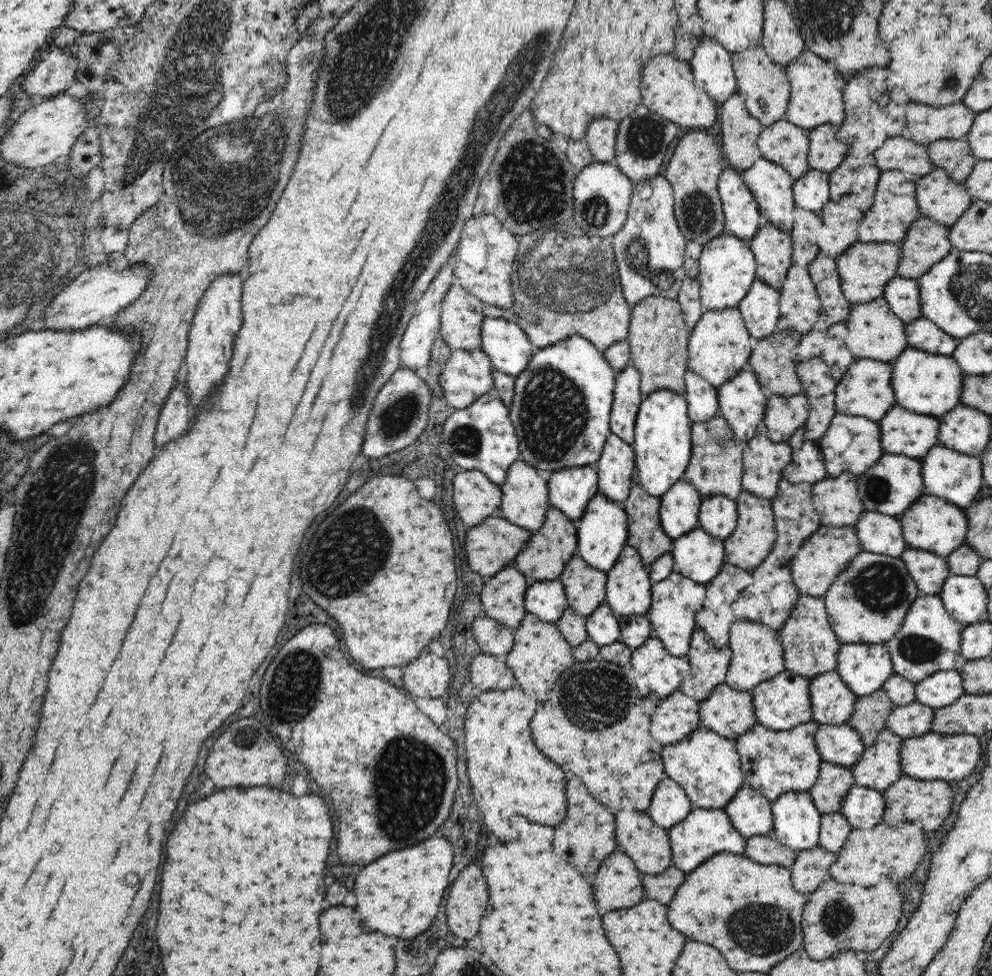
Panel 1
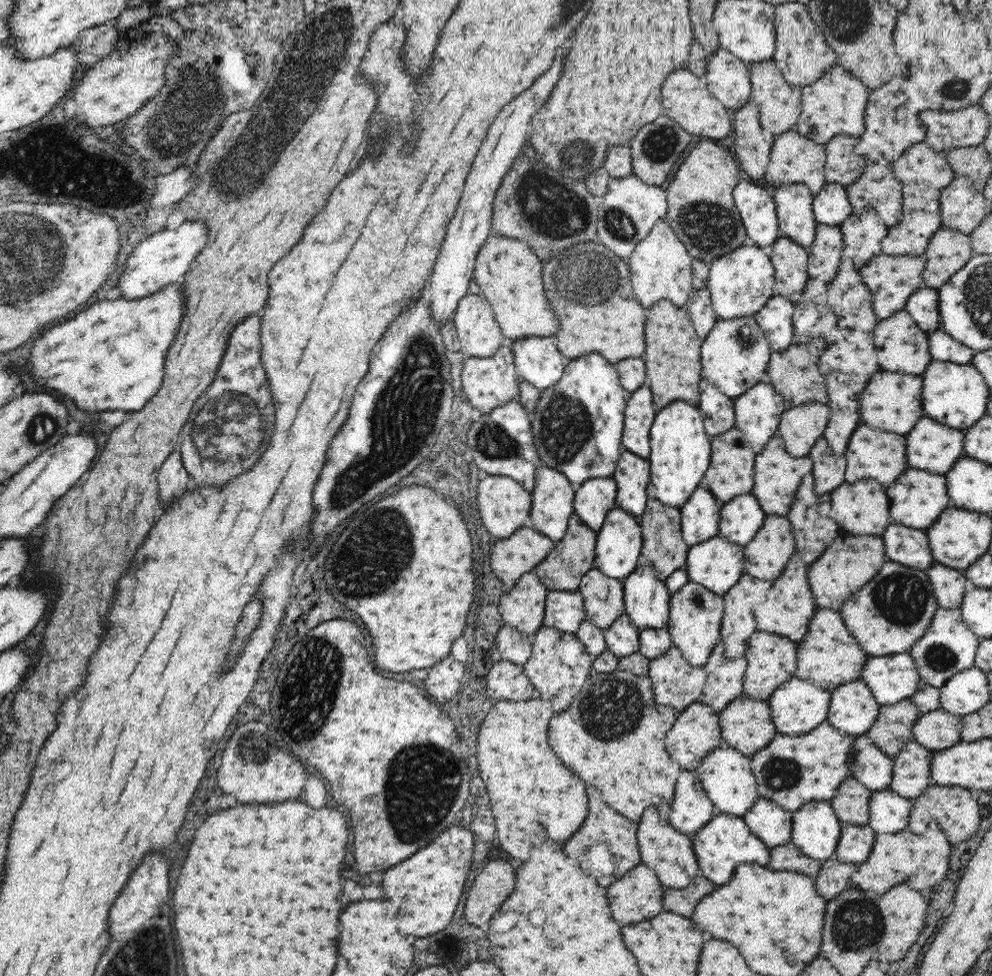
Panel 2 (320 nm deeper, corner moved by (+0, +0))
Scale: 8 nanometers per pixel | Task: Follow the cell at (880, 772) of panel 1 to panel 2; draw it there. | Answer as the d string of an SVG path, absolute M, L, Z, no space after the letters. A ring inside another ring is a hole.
M916 740L906 743L902 752L894 757L890 789L910 800L924 794L924 791L933 784L932 758L933 751Z

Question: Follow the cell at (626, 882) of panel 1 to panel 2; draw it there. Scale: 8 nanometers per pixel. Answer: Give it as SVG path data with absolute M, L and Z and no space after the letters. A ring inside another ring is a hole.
M640 863L608 888L608 902L614 920L636 924L650 920L665 910L665 886L649 866Z

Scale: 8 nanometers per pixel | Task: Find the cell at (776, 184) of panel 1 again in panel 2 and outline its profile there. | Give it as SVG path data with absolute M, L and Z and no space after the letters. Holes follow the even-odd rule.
M804 184L770 188L776 201L776 211L780 221L779 236L788 237L810 250L818 228L813 208L815 196Z

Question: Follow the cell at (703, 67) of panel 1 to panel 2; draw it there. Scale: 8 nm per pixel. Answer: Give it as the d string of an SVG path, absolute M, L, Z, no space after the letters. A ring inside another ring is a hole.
M718 48L710 55L707 62L705 77L708 90L714 95L714 98L717 98L732 112L742 108L751 98L750 64L742 62L730 51Z

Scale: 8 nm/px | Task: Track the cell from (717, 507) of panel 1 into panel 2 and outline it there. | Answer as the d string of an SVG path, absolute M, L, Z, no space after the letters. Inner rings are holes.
M752 492L723 504L720 514L718 536L742 547L756 536L768 515Z

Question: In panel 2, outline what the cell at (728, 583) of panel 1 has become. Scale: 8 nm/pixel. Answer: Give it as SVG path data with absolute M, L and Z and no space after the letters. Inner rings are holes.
M744 574L726 594L723 594L724 614L720 633L726 645L726 657L746 656L749 641L758 632L753 608L764 602L771 581Z

